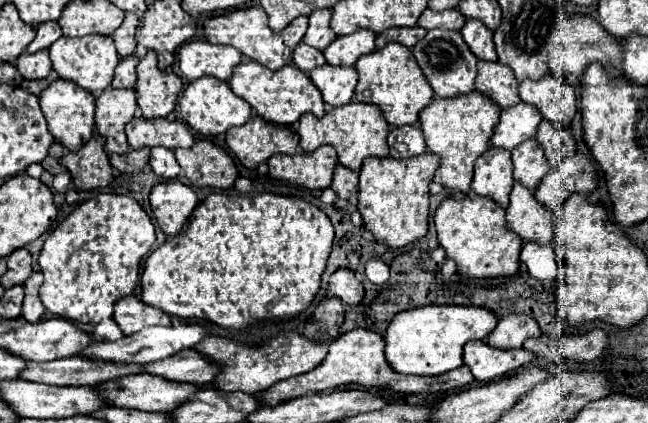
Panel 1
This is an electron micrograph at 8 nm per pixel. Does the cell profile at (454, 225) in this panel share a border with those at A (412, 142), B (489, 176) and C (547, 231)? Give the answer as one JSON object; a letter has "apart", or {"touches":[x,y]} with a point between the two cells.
{"A":"apart","B":{"touches":[491,199]},"C":{"touches":[510,228]}}

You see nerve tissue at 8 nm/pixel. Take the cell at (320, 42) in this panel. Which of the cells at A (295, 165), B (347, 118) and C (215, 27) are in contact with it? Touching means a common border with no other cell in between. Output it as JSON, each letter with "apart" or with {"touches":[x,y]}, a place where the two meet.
{"A":"apart","B":"apart","C":{"touches":[306,29]}}

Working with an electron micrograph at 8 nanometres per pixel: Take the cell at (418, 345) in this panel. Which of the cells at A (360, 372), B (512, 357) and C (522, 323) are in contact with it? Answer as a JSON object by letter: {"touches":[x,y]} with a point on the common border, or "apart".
{"A":{"touches":[411,374]},"B":{"touches":[466,343]},"C":{"touches":[492,329]}}

